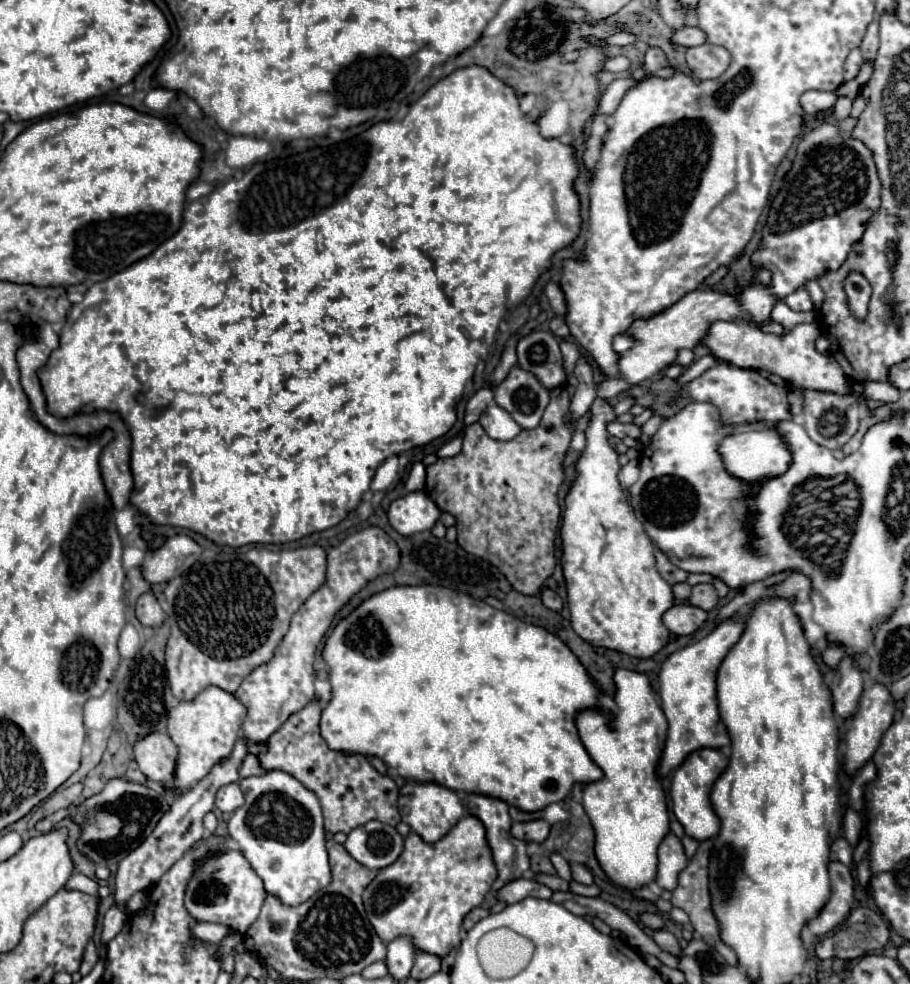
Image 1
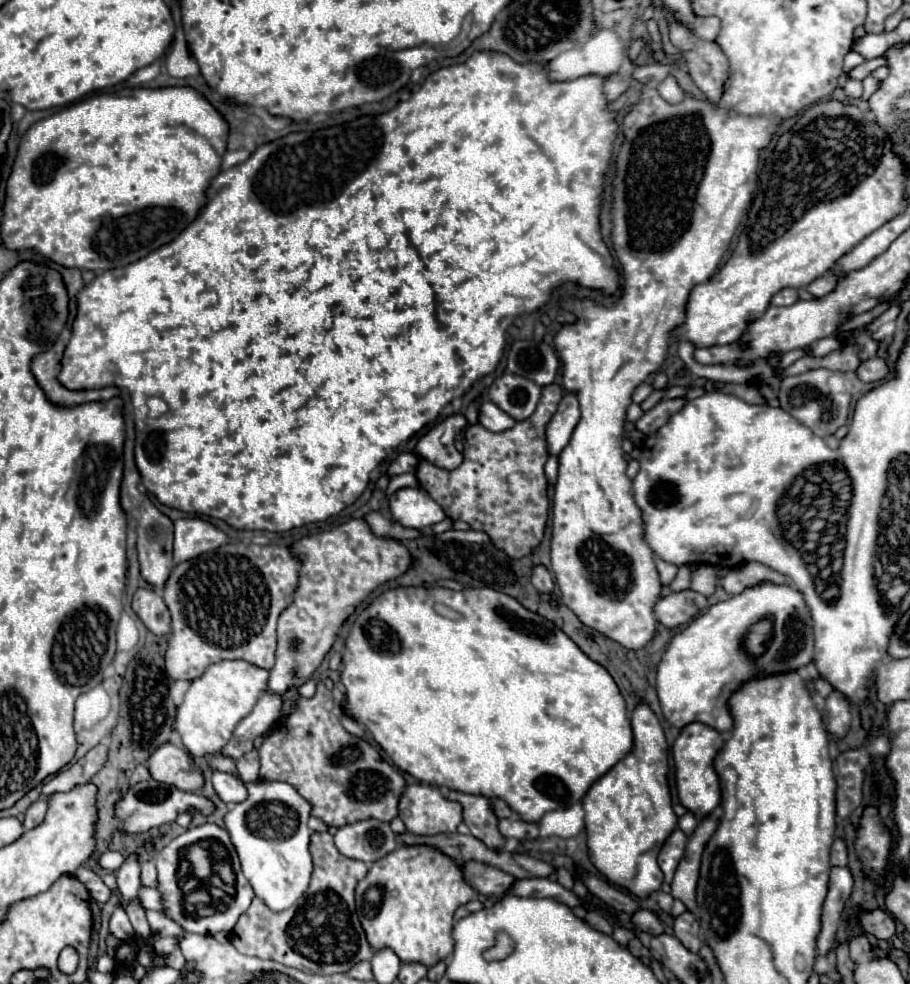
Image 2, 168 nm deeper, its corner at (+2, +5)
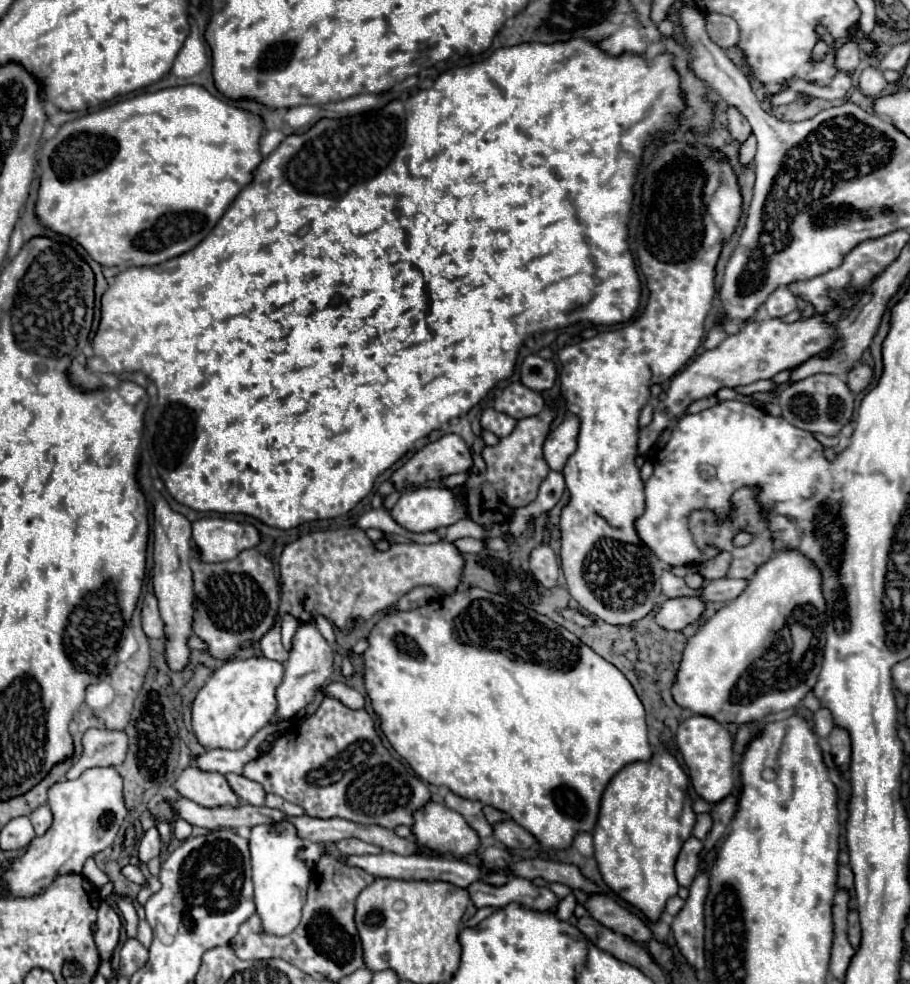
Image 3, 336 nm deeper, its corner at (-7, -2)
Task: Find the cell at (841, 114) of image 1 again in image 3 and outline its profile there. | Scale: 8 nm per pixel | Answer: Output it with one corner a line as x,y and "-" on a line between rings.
866,67
866,69
862,71
860,79
858,79
858,85
860,85
860,89
864,91
864,95
868,95
868,97
878,97
888,83
886,83
884,73
882,73
880,69
876,69
876,67

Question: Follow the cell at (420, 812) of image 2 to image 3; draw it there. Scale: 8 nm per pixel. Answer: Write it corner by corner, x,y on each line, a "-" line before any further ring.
428,803
414,813
412,833
418,843
440,853
464,859
480,847
478,833
464,821
464,817
442,803

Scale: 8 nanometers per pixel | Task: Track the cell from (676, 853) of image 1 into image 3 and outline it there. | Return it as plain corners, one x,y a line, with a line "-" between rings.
690,837
684,843
684,847
678,855
678,861
676,861
676,879
682,887
688,887
694,881
694,877
698,875
700,853
702,853
702,841
696,837

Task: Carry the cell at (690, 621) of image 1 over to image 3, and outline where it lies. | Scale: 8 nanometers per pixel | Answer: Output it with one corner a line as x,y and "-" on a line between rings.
698,597
668,599
660,605
654,621
668,631
680,631
686,625
694,623
702,611
704,611
704,601
700,601

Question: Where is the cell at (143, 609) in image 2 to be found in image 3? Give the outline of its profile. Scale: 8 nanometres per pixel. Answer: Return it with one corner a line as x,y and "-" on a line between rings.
148,593
144,597
144,605
142,605
142,629
152,639
162,639
164,637
164,623
162,623
160,613
158,613
158,601
156,601
156,597
152,593

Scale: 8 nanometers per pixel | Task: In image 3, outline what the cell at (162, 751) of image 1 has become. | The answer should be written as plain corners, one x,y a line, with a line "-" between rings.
192,765
178,775
174,787
182,797
186,797
202,807
240,805
240,797
230,789
224,775
204,773

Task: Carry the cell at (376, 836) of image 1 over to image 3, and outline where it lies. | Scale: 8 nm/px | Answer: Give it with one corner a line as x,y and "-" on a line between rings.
342,839
336,843
336,847
342,855
374,855
374,853
382,851
380,847
364,843
360,839

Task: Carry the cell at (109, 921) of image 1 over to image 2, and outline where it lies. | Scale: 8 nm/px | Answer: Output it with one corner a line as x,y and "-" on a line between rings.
129,856
129,860
123,862
123,866
117,870
117,888
121,892
119,906
127,908
127,904
137,898
139,892
139,862
137,856

